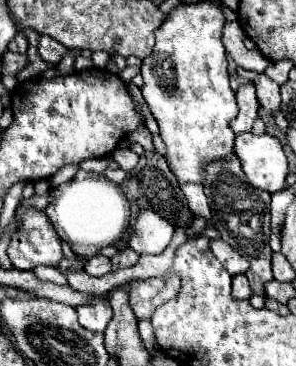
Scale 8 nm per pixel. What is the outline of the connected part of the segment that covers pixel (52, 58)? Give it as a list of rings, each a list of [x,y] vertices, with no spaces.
[[[40,36],[38,52],[40,52],[40,56],[42,56],[44,62],[56,66],[62,60],[62,56],[68,52],[68,48],[64,44],[60,44],[58,40],[50,38],[50,36]]]

